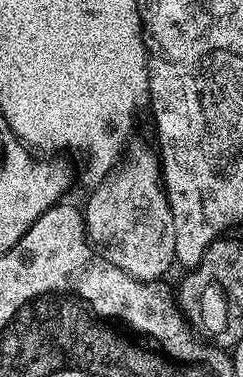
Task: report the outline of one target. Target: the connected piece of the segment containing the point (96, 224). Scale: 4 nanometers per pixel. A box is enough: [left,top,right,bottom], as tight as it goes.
[83,144,177,281]

